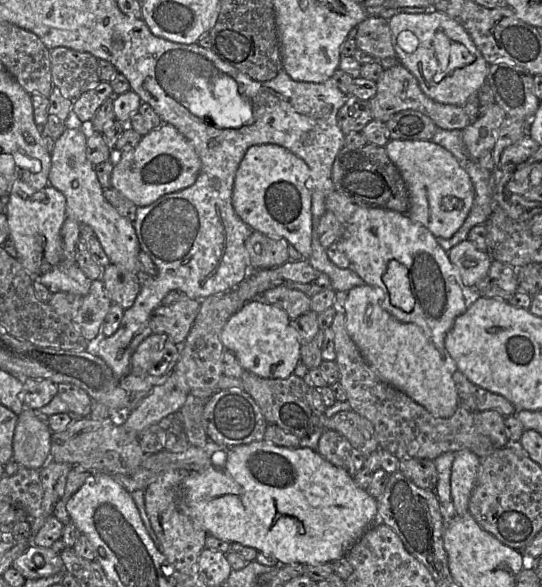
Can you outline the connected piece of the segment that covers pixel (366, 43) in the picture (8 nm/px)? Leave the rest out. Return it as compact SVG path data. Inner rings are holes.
M369 16L356 27L357 48L381 61L396 57L392 42L389 20L377 16Z

